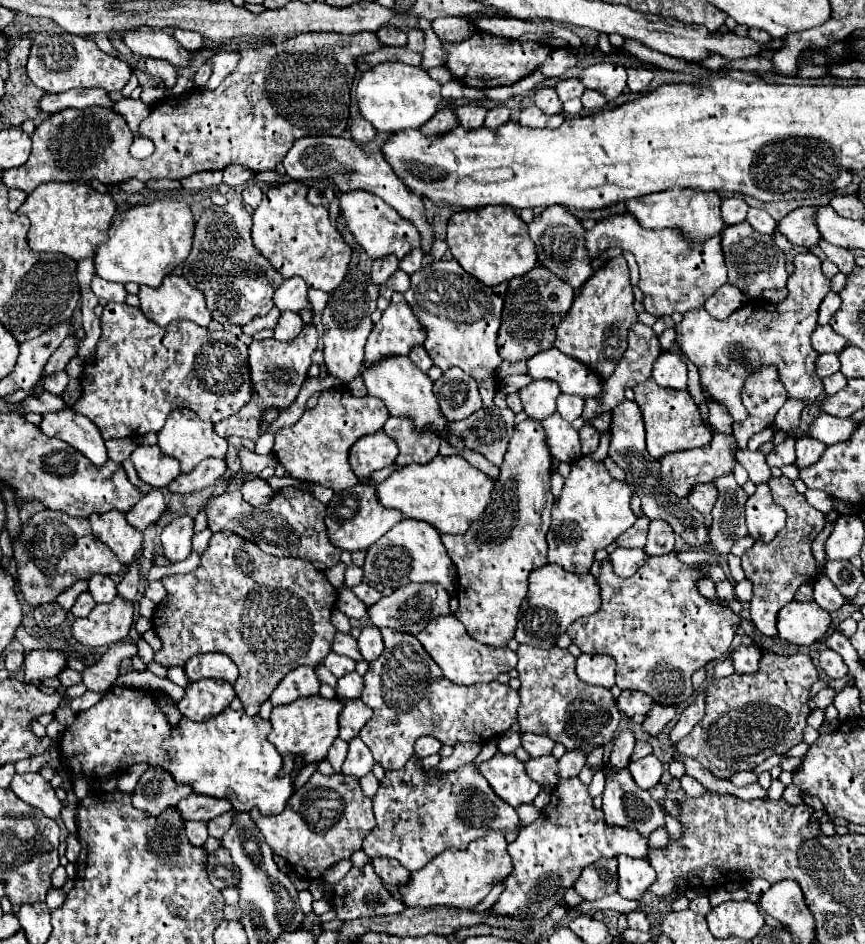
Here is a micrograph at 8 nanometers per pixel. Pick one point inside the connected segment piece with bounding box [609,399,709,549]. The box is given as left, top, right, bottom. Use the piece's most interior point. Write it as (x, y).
(627, 449)

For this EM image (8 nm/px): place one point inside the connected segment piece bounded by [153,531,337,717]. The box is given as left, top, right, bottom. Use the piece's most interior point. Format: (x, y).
(270, 614)

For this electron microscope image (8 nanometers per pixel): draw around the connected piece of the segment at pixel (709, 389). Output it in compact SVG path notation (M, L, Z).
M811 251L795 255L795 275L789 277L787 289L787 299L777 305L765 299L753 299L723 321L713 319L705 309L693 309L675 325L677 345L699 369L703 397L725 405L733 421L747 417L741 403L741 387L745 375L755 371L757 365L775 365L779 369L789 399L803 399L807 405L813 405L823 395L823 383L815 377L815 359L819 355L809 341L817 327L819 303L831 291L829 279L821 273L821 259Z

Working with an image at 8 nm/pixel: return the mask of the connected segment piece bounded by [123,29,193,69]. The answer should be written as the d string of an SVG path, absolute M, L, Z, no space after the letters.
M125 31L123 33L125 45L141 55L141 57L153 57L153 59L165 59L177 69L185 69L193 61L193 53L185 49L173 33L167 31Z

